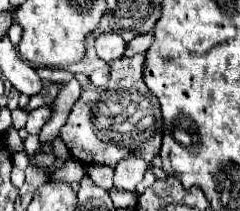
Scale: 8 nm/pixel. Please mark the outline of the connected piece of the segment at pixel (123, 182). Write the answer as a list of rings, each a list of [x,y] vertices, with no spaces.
[[[129,155],[121,159],[121,163],[117,163],[115,167],[115,187],[123,191],[135,191],[135,187],[141,183],[145,175],[145,169],[147,163],[137,155]]]

